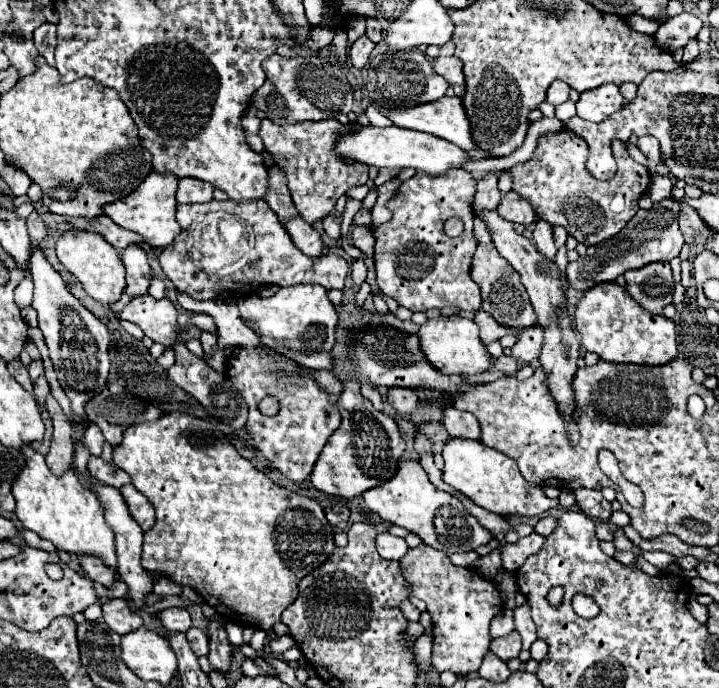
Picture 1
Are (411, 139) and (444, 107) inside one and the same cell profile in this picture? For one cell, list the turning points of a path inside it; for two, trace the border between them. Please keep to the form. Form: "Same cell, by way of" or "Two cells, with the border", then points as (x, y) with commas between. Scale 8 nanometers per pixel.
Two cells, with the border (393, 125), (443, 137), (467, 152)

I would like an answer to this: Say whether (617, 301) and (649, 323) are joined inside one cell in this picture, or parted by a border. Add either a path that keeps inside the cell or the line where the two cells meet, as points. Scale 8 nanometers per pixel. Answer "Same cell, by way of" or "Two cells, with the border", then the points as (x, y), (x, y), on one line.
Same cell, by way of (633, 312)

